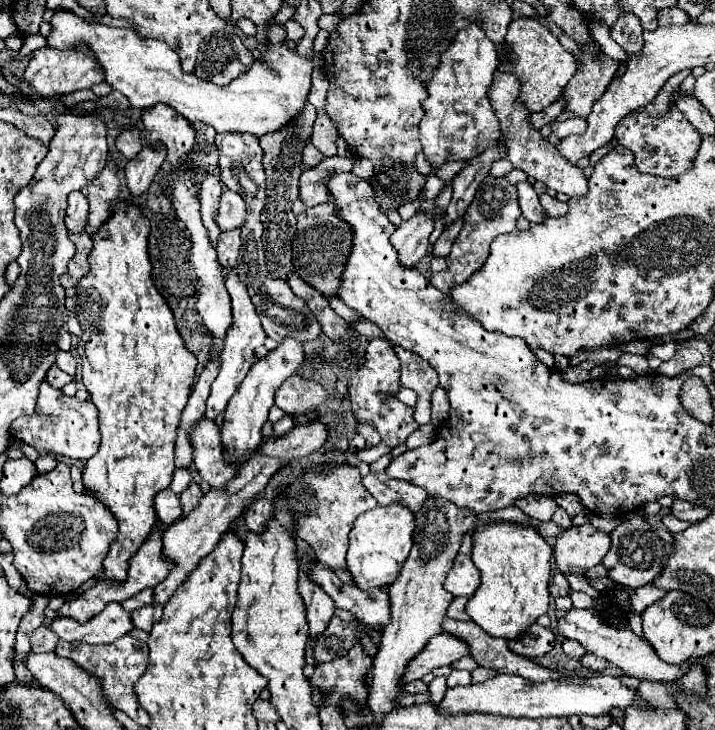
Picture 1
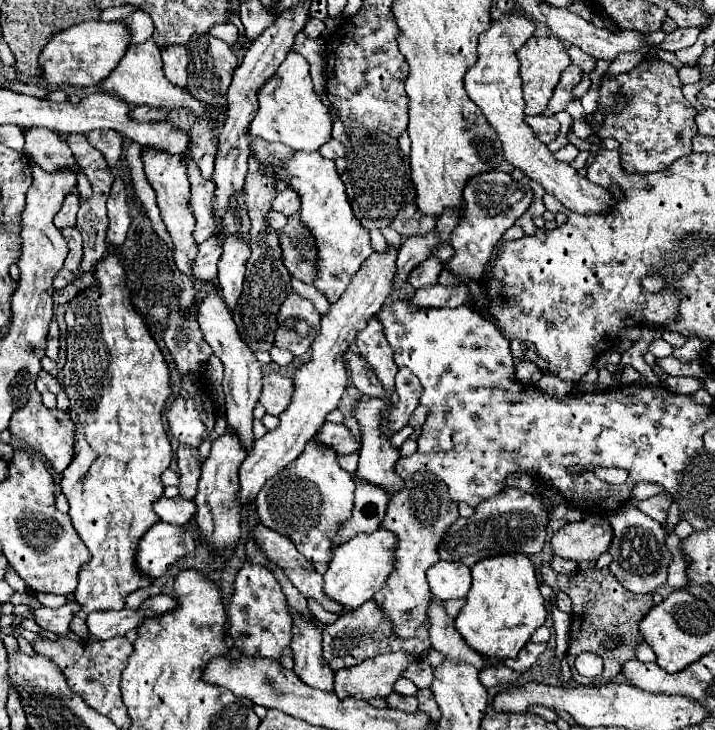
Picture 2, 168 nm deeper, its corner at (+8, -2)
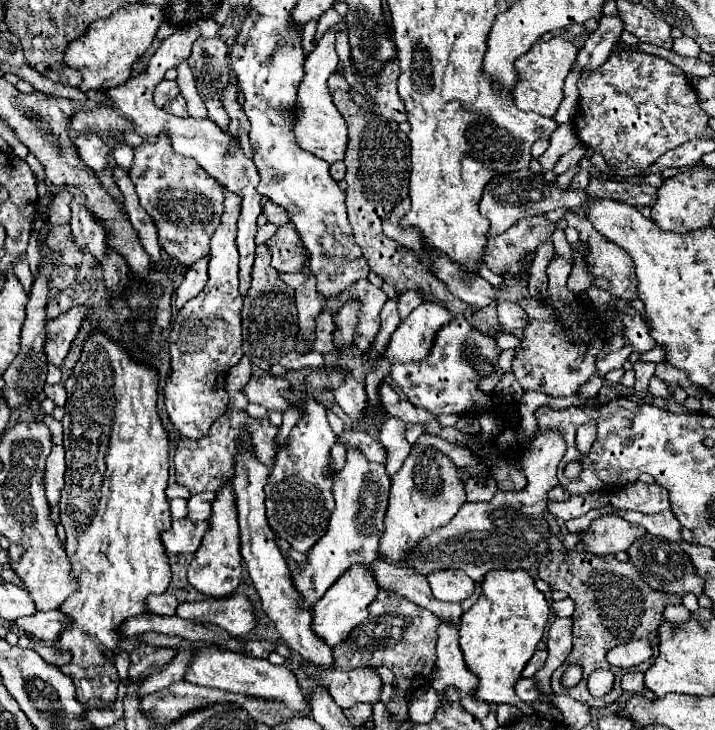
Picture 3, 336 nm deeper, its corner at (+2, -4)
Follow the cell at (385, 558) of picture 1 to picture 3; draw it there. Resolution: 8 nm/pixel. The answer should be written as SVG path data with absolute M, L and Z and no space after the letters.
M354 564L326 590L324 598L320 598L314 604L314 622L312 622L314 632L318 632L318 636L322 636L328 646L340 644L354 626L358 626L362 620L366 620L368 604L376 598L378 590L380 590L380 586L378 586L374 572L370 570L370 566Z

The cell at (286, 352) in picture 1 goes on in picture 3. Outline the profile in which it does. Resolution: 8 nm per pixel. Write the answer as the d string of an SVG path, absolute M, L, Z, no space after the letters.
M226 482L212 502L212 514L208 518L210 530L204 534L204 540L188 568L188 582L208 594L208 596L228 596L240 584L242 574L242 556L240 556L240 530L238 530L238 510L236 510L236 496L230 482Z

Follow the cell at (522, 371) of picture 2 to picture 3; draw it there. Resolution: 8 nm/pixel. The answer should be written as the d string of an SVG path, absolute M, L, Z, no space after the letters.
M496 366L496 372L494 374L490 374L490 376L483 378L482 382L480 382L479 389L483 392L492 393L495 386L502 380L502 376L504 376L504 370L500 368L500 366Z

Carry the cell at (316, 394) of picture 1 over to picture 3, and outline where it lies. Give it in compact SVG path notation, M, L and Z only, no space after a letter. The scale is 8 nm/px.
M252 376L244 388L244 394L252 404L260 404L266 410L284 412L290 408L290 402L282 396L282 392L290 388L290 382L282 376Z

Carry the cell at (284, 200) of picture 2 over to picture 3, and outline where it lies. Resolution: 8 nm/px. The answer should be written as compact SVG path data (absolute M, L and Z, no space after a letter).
M268 202L268 204L264 206L264 212L266 212L266 216L268 216L268 222L272 222L272 224L276 224L276 226L282 226L282 224L290 222L290 216L284 212L284 208L278 206L278 204L274 204L274 202Z

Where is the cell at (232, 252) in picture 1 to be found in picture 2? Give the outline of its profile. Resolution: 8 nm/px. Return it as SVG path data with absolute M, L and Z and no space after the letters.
M208 238L198 246L196 262L192 264L192 276L196 280L216 280L216 264L222 254L222 244L216 238Z

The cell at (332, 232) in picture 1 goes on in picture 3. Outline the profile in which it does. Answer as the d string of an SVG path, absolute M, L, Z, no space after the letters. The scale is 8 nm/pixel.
M284 224L278 232L266 242L272 254L272 266L280 272L298 272L304 266L304 248L294 232L294 224Z

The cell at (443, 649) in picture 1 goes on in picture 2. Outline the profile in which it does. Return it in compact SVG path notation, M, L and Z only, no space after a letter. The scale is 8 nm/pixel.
M392 652L368 658L358 666L334 672L336 696L338 698L352 696L362 700L386 698L392 692L394 682L410 664L410 658L412 656L406 652Z

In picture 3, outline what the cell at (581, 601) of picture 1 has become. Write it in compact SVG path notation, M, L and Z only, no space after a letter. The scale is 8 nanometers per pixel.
M570 598L560 600L560 602L554 602L554 604L552 604L552 610L554 610L556 616L572 616L572 612L574 612L574 602L572 602Z

